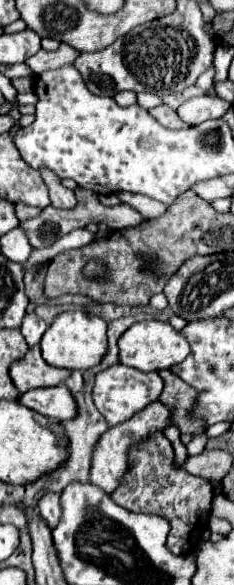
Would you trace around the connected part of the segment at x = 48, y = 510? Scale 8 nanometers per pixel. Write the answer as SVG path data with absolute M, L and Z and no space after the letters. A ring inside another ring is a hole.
M46 492L40 502L38 502L38 510L42 514L42 518L48 522L50 528L54 528L58 524L60 518L60 502L58 502L58 494L56 492Z

